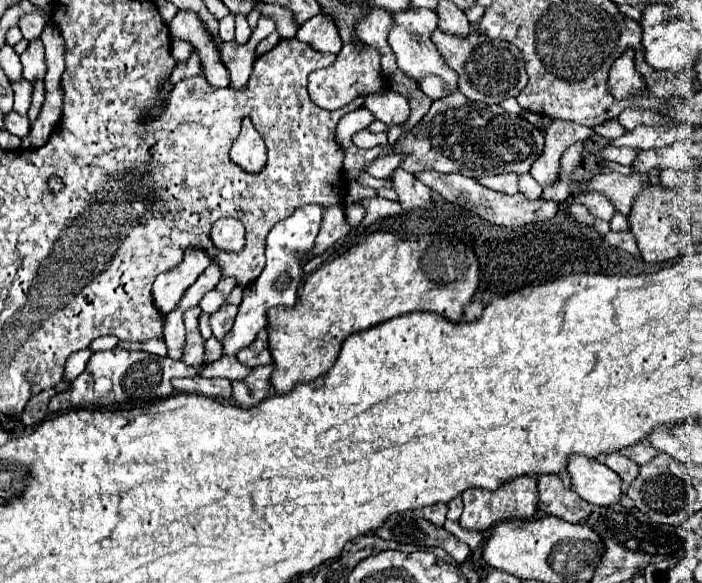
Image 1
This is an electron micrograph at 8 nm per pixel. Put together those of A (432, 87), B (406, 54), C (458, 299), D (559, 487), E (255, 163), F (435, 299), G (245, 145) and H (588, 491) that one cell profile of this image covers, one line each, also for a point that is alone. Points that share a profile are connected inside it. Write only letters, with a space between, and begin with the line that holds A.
A
B
C F
D
E G
H

